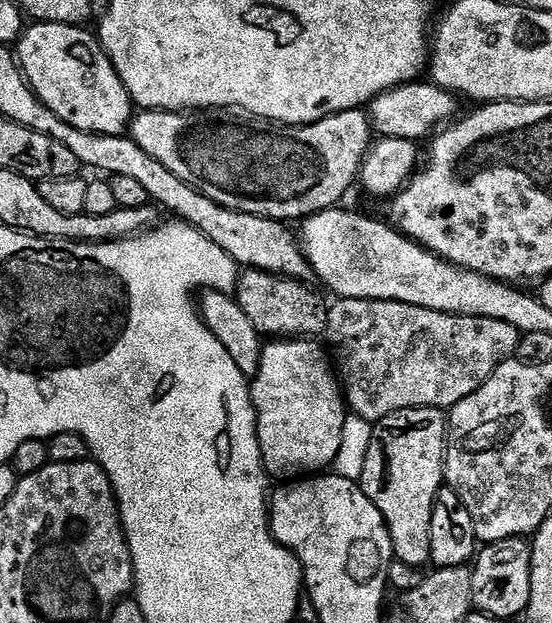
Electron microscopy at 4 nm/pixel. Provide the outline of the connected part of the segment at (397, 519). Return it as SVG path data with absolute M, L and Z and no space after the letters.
M431 406L408 408L384 416L384 420L374 423L372 445L360 479L368 500L372 500L380 516L384 516L395 559L419 568L430 562L432 508L444 485L447 429L447 415Z

